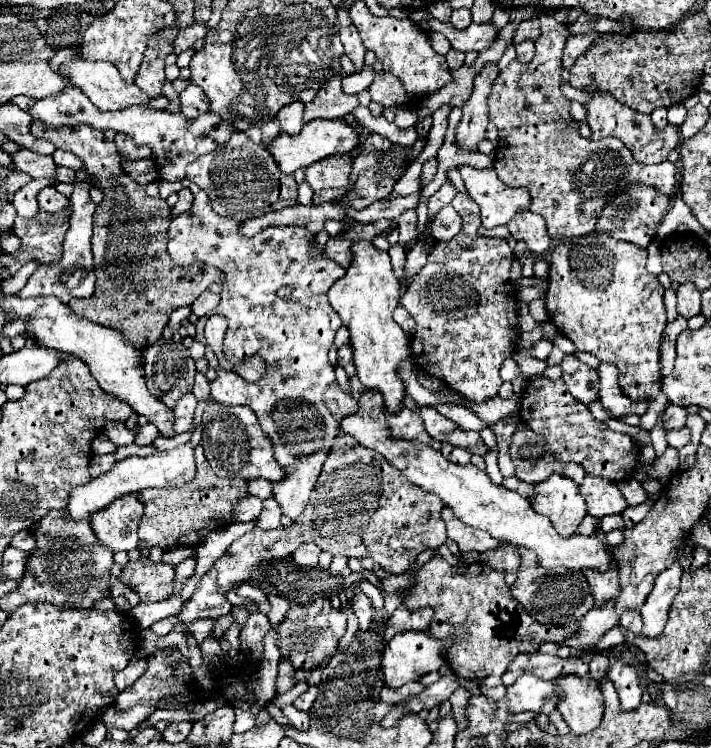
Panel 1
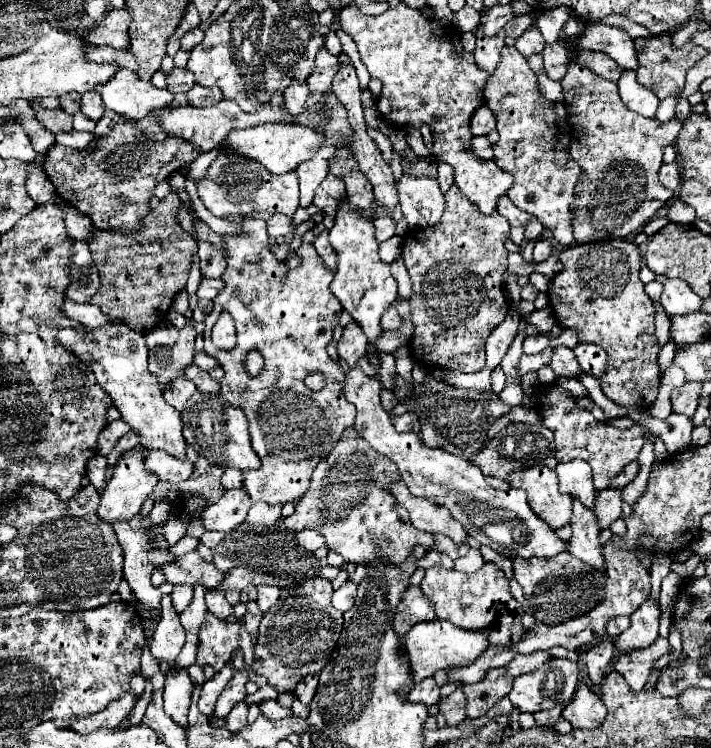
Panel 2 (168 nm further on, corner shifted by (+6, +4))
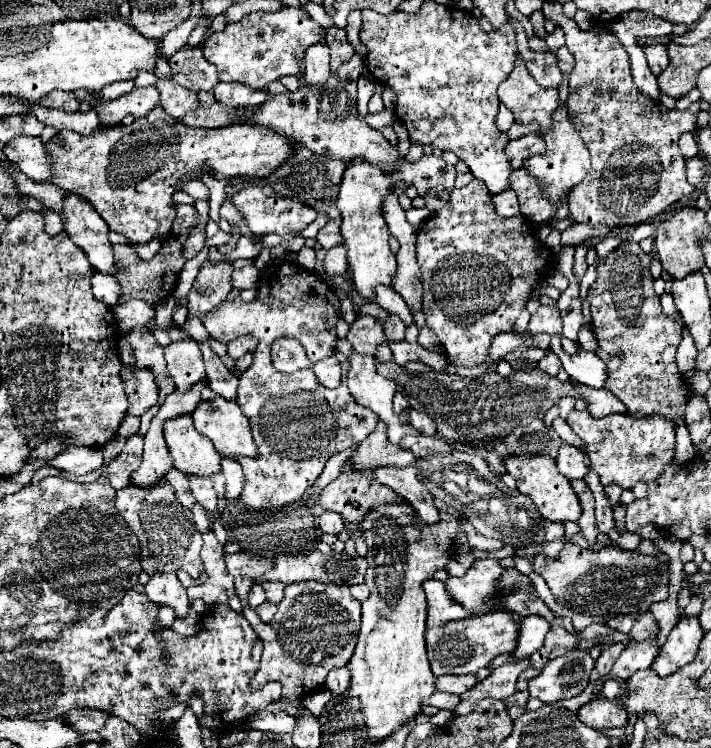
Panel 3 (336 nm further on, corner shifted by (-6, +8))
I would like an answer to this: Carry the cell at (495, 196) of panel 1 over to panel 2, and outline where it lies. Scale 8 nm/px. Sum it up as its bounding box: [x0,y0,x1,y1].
[340,3,512,213]

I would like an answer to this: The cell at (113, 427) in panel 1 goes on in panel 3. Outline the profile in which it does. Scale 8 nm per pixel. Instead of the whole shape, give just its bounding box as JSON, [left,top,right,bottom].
[122,367,158,415]

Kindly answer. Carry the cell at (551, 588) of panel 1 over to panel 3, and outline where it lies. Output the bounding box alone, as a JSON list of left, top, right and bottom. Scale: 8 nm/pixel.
[532,543,668,615]

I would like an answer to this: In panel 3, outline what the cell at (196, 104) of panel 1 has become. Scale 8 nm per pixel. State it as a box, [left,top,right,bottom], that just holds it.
[214,83,264,107]

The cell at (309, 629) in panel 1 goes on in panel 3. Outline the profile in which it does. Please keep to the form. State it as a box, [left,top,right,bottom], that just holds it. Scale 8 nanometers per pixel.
[244,581,360,702]

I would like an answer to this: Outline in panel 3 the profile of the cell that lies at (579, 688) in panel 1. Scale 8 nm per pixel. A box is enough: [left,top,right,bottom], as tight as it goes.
[578,697,628,729]

